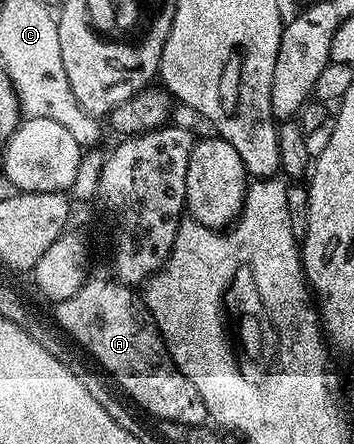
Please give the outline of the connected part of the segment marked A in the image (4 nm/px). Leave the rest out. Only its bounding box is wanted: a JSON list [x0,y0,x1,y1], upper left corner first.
[53,279,210,426]

